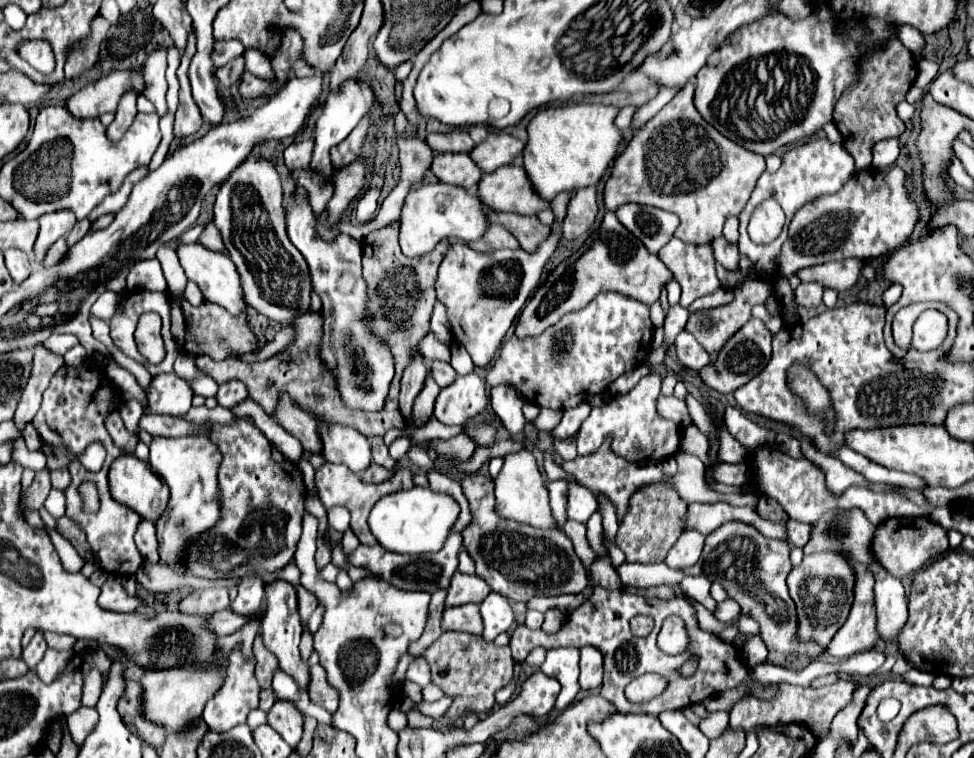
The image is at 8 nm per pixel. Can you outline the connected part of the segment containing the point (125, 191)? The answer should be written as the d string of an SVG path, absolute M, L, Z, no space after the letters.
M140 166L140 168L132 170L132 174L128 174L128 178L124 178L120 190L118 190L116 194L110 194L108 198L104 198L104 202L92 210L90 222L94 222L96 218L100 218L100 216L106 214L106 212L116 212L116 210L120 210L120 208L124 206L124 202L128 200L130 192L132 192L132 186L134 186L138 180L142 180L146 174L148 174L148 166Z

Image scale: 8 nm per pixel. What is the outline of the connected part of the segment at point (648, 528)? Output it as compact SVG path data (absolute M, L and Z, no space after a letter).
M652 484L638 490L630 500L630 510L624 516L616 536L616 544L626 554L626 562L640 562L640 564L664 562L668 550L682 534L684 512L686 502L668 484Z

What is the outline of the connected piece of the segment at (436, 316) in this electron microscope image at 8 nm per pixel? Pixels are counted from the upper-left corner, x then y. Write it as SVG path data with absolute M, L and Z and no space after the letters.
M436 302L434 306L434 314L432 314L432 332L438 336L440 342L448 344L452 340L452 330L450 330L450 324L448 324L448 318L446 318L446 308Z

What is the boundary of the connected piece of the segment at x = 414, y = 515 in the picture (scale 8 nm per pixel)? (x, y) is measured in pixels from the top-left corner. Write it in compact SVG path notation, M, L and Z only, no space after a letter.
M414 486L412 490L388 494L378 500L370 512L368 524L380 546L384 546L386 550L398 554L426 554L442 550L454 522L458 520L458 514L460 506L452 496L444 492L434 492L430 490L430 486Z

